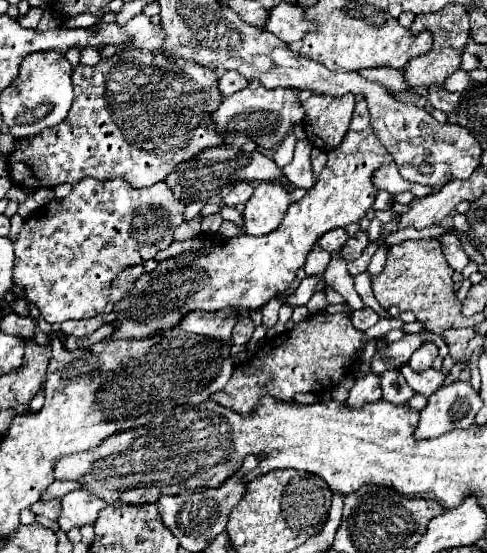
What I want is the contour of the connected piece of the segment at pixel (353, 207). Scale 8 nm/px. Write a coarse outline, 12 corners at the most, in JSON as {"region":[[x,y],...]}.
{"region":[[359,96],[345,140],[269,236],[167,258],[113,306],[107,340],[283,296],[331,228],[371,208],[393,162]]}

